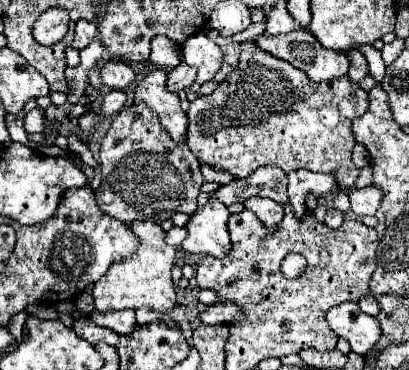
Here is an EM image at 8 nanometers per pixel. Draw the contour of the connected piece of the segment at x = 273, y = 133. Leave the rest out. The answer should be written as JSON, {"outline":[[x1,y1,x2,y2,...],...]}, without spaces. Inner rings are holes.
{"outline":[[249,39,241,43,239,67,229,73,223,83,219,83,215,93,201,95,191,101,191,109,187,113,187,147,199,159,199,163,227,171,233,177,249,177,257,167,279,165,285,173,295,169,309,169,319,173,335,171,337,187,351,189,359,177,359,169,351,161,351,149,355,145,351,123,355,117,367,111,367,105,367,93,347,75,325,83,313,83,289,61,261,51,255,39]]}

